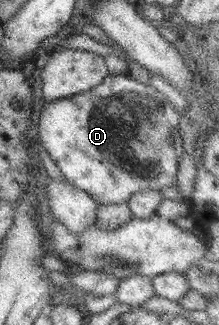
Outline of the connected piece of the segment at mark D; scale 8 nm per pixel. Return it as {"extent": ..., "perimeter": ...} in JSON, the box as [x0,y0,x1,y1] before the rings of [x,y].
{"extent":[37,74,184,204],"perimeter":[[[108,74],[97,86],[90,88],[88,91],[77,93],[73,96],[60,98],[43,104],[40,117],[37,120],[37,134],[40,140],[41,148],[48,152],[49,157],[59,167],[60,174],[64,181],[73,184],[73,186],[83,190],[91,196],[93,201],[99,204],[119,204],[126,203],[133,193],[149,190],[160,191],[163,188],[175,183],[177,175],[177,165],[179,157],[184,152],[181,147],[181,135],[179,134],[180,113],[173,108],[169,101],[150,85],[141,83],[131,77],[131,74]]]}

